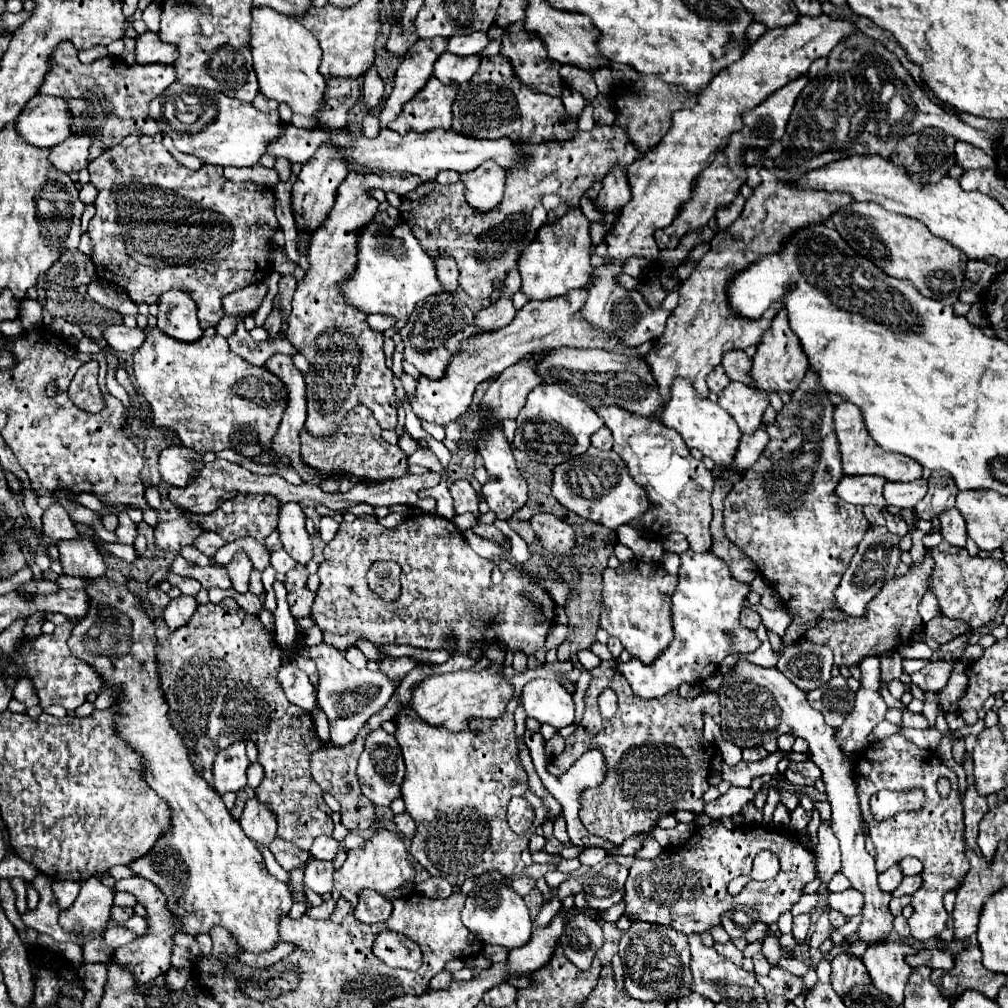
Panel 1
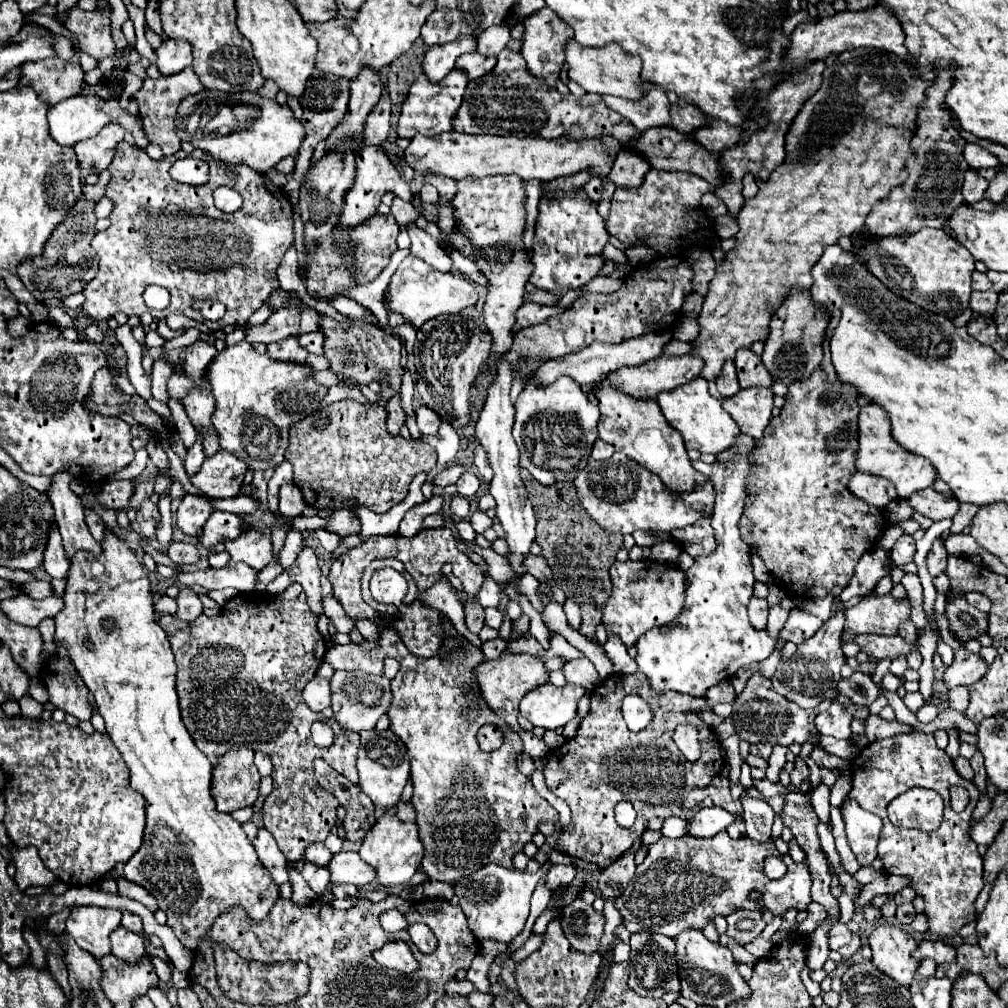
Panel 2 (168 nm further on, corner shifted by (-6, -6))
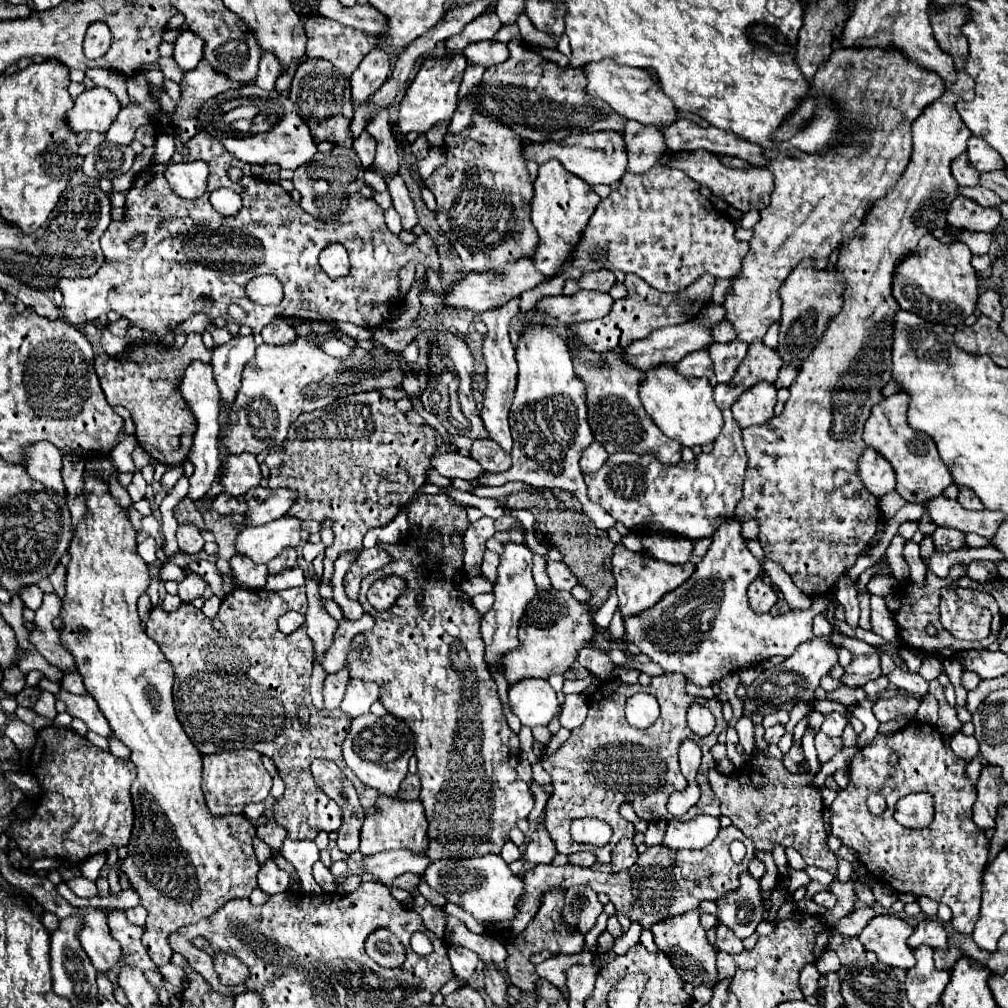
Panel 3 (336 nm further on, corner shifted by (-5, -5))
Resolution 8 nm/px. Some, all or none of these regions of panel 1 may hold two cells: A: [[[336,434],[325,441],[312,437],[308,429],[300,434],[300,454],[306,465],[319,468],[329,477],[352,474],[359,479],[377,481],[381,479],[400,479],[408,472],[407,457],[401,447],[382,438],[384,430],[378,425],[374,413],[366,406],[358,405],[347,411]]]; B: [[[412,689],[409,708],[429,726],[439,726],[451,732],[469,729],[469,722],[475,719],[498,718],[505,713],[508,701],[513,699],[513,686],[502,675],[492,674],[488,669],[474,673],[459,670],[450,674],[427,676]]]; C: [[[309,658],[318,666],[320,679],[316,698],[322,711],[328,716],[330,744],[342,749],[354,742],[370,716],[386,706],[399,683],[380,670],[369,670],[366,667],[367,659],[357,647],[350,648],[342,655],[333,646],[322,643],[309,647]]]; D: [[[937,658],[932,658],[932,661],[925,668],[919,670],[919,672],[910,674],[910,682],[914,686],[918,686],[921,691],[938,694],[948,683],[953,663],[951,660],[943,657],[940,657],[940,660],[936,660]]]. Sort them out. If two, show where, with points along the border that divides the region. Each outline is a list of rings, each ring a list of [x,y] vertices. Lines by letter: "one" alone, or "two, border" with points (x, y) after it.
A: one
B: one
C: two, border (345, 655), (356, 667), (365, 667)
D: one

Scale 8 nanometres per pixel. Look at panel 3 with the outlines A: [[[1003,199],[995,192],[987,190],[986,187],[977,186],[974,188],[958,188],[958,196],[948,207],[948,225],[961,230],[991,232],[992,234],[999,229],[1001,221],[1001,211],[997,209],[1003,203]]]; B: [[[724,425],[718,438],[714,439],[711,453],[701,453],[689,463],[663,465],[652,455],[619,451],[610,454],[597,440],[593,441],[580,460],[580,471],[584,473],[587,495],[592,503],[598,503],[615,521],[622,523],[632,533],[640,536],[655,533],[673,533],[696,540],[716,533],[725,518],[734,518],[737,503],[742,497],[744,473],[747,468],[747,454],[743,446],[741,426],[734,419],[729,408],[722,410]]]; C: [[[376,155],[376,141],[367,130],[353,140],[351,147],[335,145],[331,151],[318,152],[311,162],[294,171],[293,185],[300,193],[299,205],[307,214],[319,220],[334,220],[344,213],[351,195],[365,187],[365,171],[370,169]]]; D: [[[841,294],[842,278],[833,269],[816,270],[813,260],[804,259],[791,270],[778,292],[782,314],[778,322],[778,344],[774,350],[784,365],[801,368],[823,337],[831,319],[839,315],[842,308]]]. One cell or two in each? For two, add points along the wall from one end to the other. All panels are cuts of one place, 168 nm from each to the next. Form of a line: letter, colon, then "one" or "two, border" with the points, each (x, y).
A: two, border (958, 195), (963, 194), (974, 198), (985, 206), (996, 208)
B: two, border (610, 454), (596, 470), (584, 474)
C: two, border (352, 146), (359, 162), (366, 169)
D: one

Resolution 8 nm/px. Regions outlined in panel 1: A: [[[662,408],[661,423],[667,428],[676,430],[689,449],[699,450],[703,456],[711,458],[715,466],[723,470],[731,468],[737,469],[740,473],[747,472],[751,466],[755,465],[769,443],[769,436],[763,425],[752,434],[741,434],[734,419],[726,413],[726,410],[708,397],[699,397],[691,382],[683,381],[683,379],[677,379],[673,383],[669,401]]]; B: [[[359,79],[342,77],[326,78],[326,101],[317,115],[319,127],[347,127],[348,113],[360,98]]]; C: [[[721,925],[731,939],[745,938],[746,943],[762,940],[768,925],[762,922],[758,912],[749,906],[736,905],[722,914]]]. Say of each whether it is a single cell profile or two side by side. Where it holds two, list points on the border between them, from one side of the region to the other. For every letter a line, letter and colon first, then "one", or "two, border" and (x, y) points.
A: two, border (742, 434), (737, 451), (731, 467)
B: one
C: one

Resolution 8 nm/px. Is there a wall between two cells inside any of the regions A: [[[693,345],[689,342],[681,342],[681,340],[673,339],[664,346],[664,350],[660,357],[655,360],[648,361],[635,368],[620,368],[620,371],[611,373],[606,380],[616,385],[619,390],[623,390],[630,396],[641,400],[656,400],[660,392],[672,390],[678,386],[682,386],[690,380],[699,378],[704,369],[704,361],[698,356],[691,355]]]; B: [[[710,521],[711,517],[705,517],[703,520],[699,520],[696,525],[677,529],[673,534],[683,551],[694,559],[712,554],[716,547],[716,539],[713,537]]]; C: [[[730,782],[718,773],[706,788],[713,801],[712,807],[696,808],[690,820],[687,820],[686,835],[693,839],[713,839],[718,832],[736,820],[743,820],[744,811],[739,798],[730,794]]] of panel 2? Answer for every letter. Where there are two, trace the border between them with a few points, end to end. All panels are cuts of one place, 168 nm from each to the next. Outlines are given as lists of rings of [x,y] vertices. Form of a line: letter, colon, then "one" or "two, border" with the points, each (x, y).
A: two, border (690, 353), (682, 355), (664, 353), (662, 355)
B: one
C: two, border (713, 805), (718, 805), (727, 810), (736, 819)

